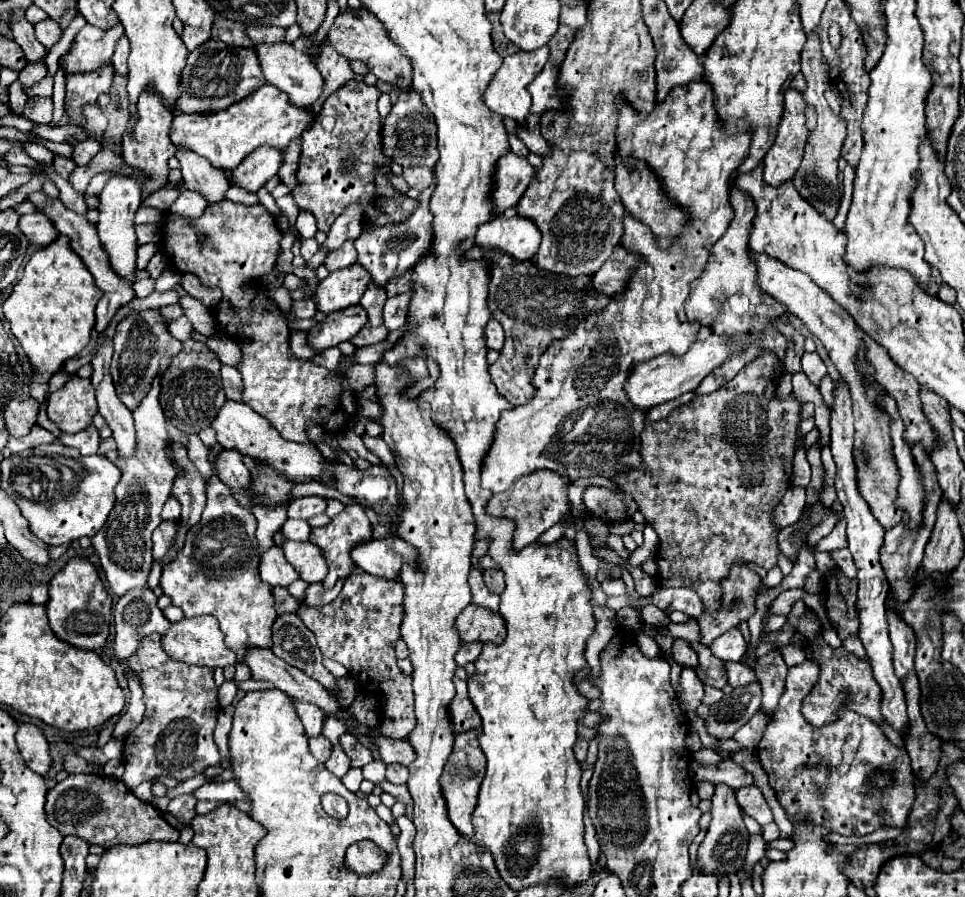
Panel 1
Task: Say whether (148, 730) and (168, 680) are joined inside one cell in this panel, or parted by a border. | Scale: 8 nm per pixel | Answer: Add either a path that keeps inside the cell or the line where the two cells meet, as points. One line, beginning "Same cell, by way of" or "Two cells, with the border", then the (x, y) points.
Same cell, by way of (157, 717), (158, 690)

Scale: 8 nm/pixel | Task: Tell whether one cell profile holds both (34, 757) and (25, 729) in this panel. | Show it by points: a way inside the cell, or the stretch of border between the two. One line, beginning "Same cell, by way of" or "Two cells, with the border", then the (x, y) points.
Same cell, by way of (30, 743)

